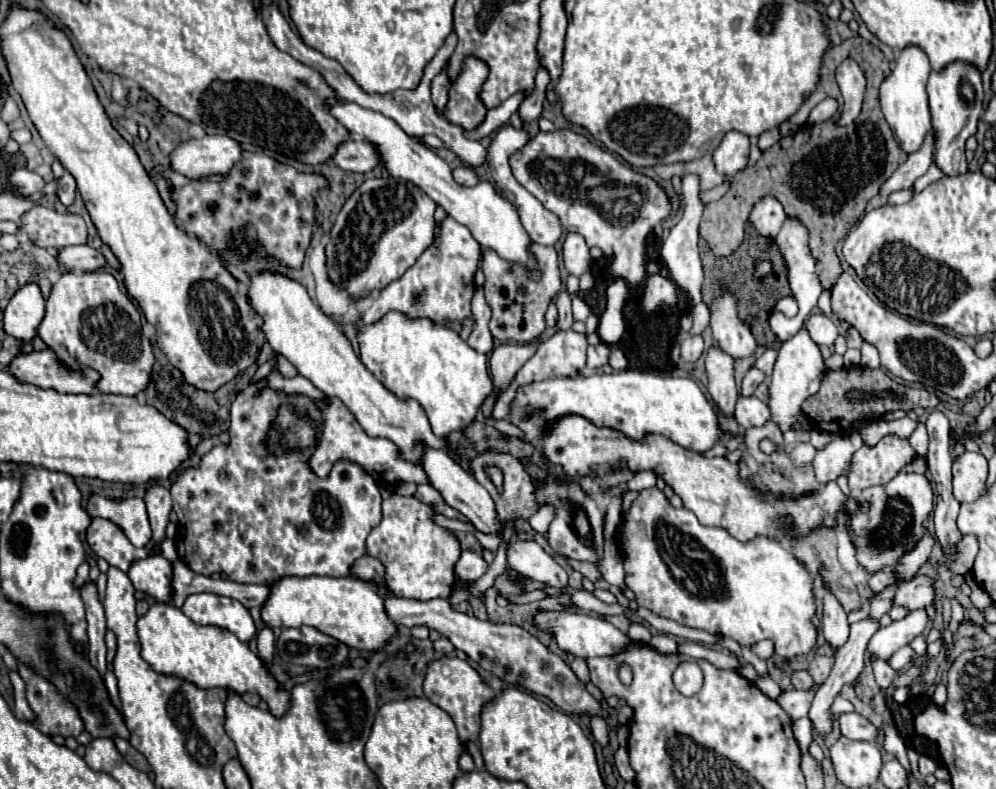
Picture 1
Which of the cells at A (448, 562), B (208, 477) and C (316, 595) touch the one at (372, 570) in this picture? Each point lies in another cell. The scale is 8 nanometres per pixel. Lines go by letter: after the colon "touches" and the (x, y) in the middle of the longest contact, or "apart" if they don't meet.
A: touches (379, 562)
B: touches (354, 563)
C: touches (359, 578)

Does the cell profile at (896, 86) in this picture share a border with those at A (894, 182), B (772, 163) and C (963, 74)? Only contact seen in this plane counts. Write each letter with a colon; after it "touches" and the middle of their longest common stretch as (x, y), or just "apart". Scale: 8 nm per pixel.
A: touches (922, 144)
B: touches (885, 117)
C: touches (927, 100)

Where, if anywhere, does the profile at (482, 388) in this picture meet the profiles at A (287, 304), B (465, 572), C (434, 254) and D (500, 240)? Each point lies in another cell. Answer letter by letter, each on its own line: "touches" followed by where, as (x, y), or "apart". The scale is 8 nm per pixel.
A: touches (401, 396)
B: apart
C: touches (407, 316)
D: apart

